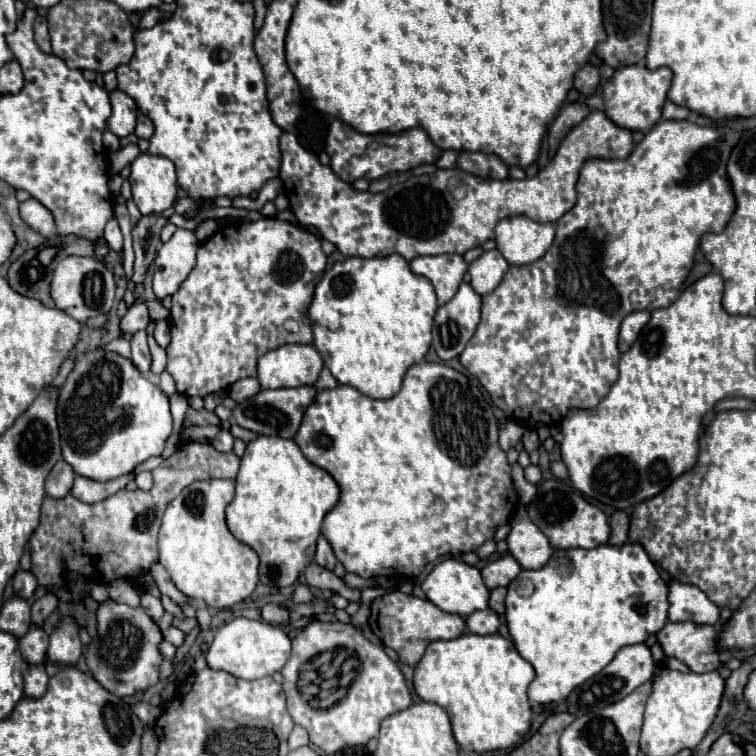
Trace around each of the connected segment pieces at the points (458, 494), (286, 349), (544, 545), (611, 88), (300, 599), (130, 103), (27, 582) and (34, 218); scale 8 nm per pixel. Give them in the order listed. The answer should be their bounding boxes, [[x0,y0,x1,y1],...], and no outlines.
[[295,361,517,579],[259,345,323,389],[507,507,553,569],[603,65,673,133],[292,585,314,604],[107,89,137,137],[11,569,37,599],[19,199,57,237]]

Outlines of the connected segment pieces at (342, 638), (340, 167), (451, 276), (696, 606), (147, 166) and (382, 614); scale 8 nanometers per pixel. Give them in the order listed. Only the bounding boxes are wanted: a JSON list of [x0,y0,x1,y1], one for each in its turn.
[[283,621,411,753],[327,119,441,181],[411,255,467,305],[669,581,719,625],[131,153,177,215],[369,591,465,667]]

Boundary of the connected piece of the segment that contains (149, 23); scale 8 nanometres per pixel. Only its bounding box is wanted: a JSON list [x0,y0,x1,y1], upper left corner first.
[139,9,163,29]

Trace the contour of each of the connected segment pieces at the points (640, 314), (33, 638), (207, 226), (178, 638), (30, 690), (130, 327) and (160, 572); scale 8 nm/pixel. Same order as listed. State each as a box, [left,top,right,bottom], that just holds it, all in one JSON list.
[[619,311,649,353],[19,625,49,663],[195,221,217,241],[163,625,185,647],[23,665,47,697],[119,303,151,335],[151,563,187,603]]

